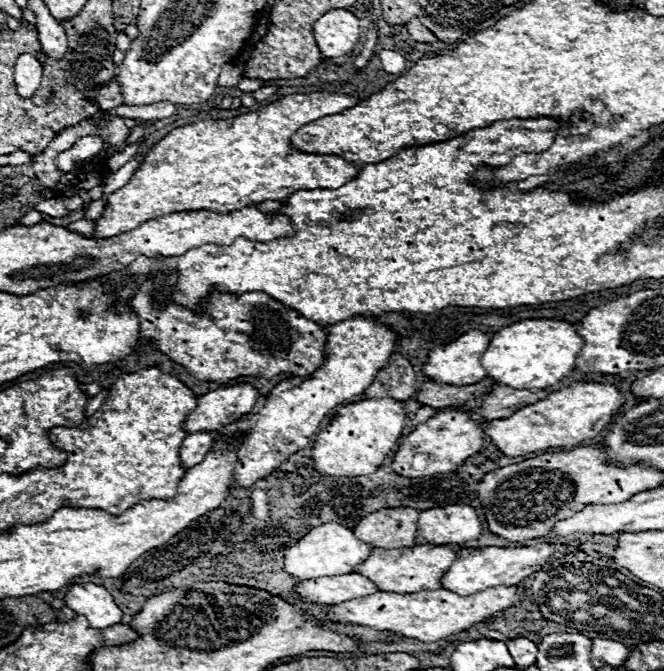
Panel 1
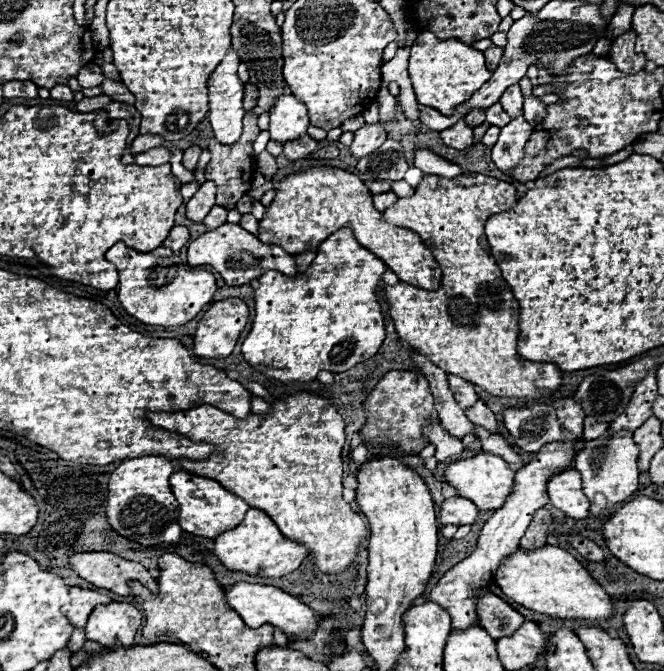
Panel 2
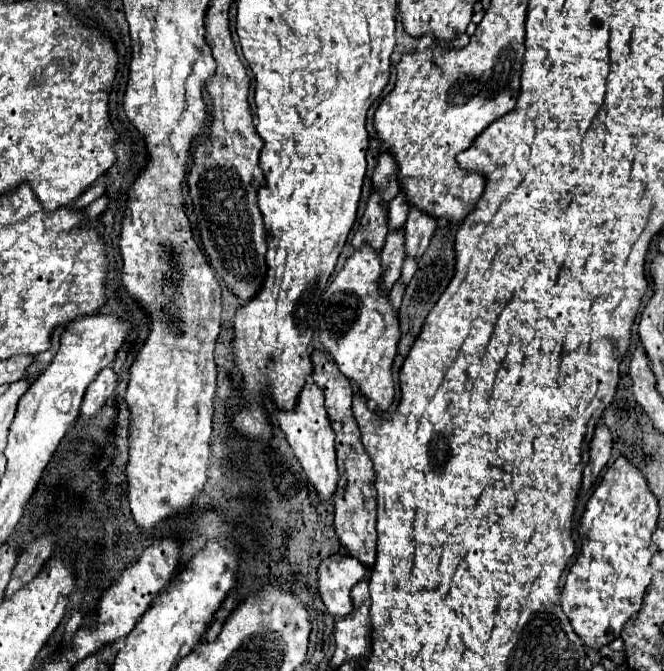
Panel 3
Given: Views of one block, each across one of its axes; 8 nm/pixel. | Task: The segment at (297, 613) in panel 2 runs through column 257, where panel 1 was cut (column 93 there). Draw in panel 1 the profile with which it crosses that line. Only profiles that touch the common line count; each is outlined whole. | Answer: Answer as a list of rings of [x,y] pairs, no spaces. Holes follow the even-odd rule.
[[[74,582],[64,596],[68,608],[84,616],[92,628],[108,628],[122,620],[122,610],[116,606],[112,594],[92,582]]]

